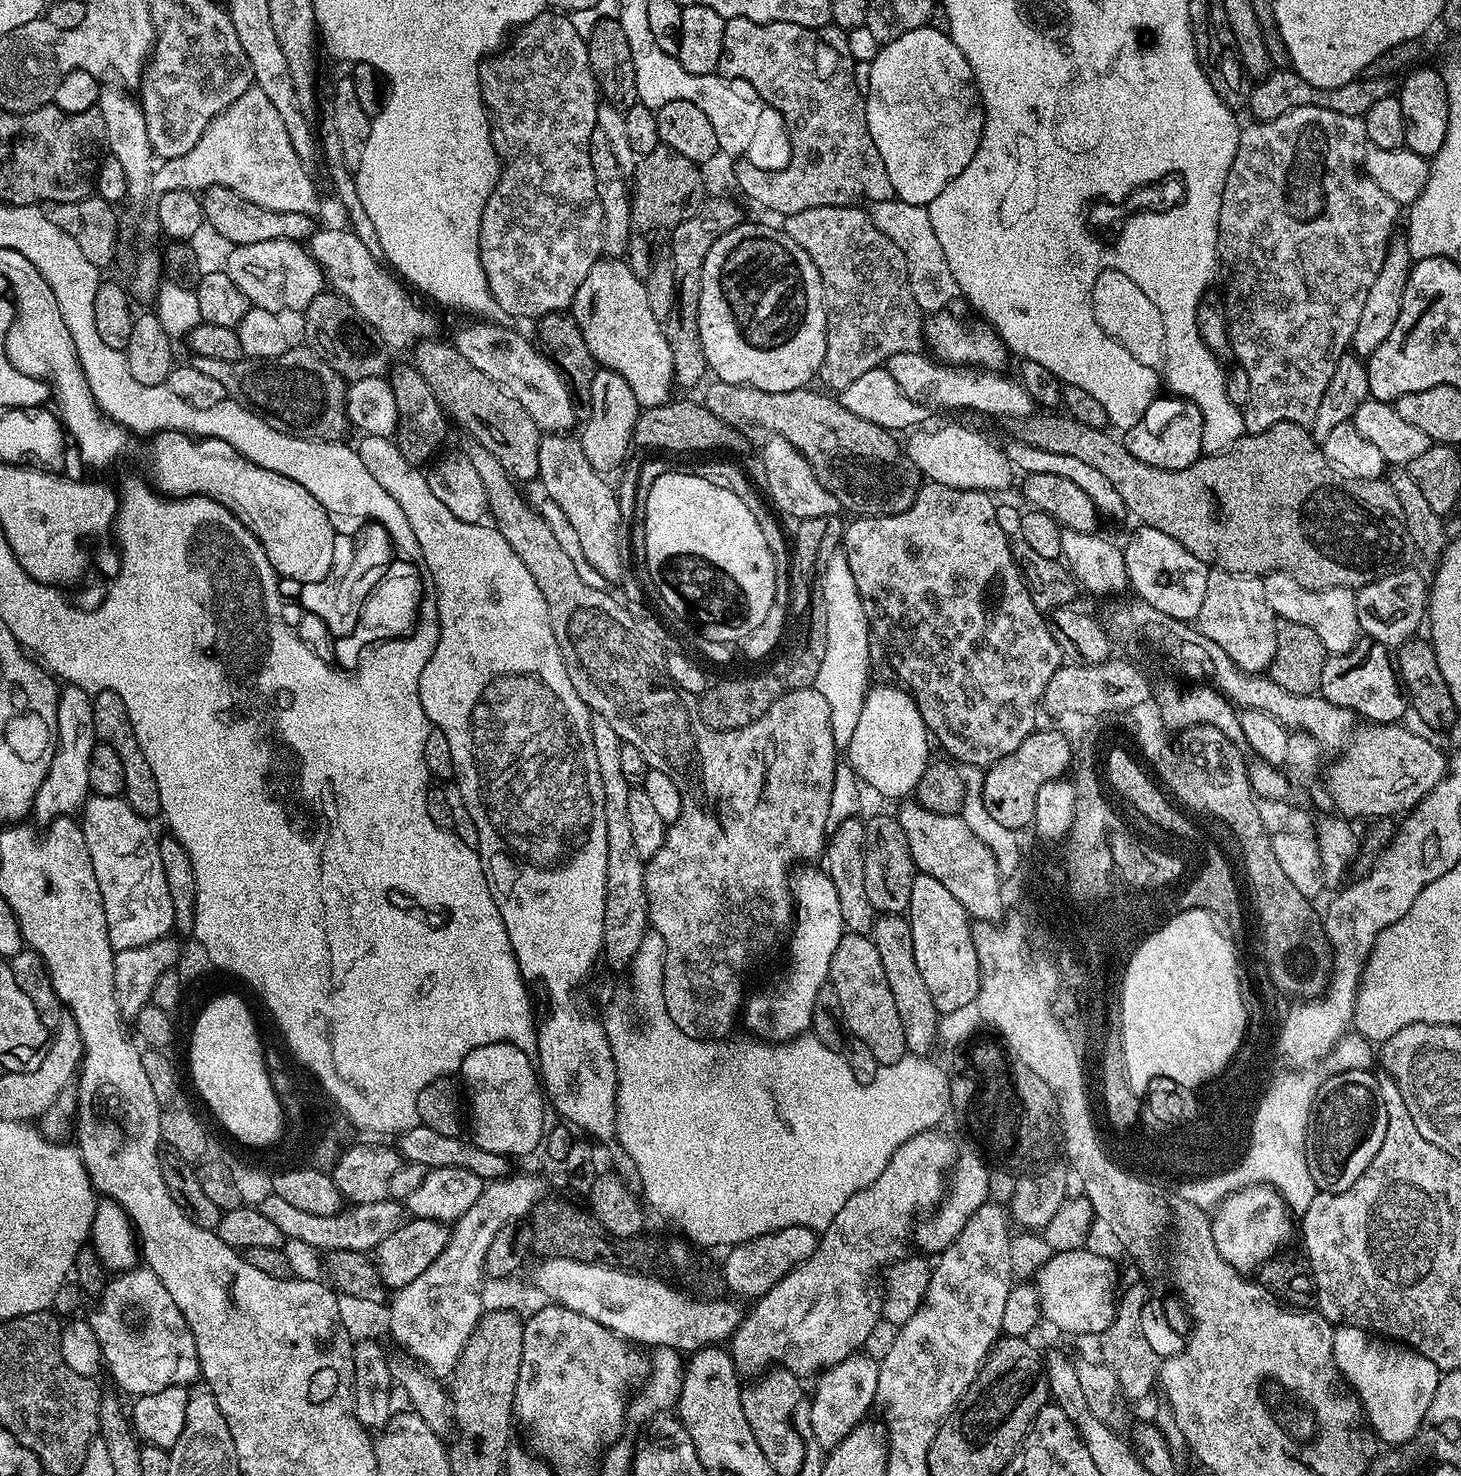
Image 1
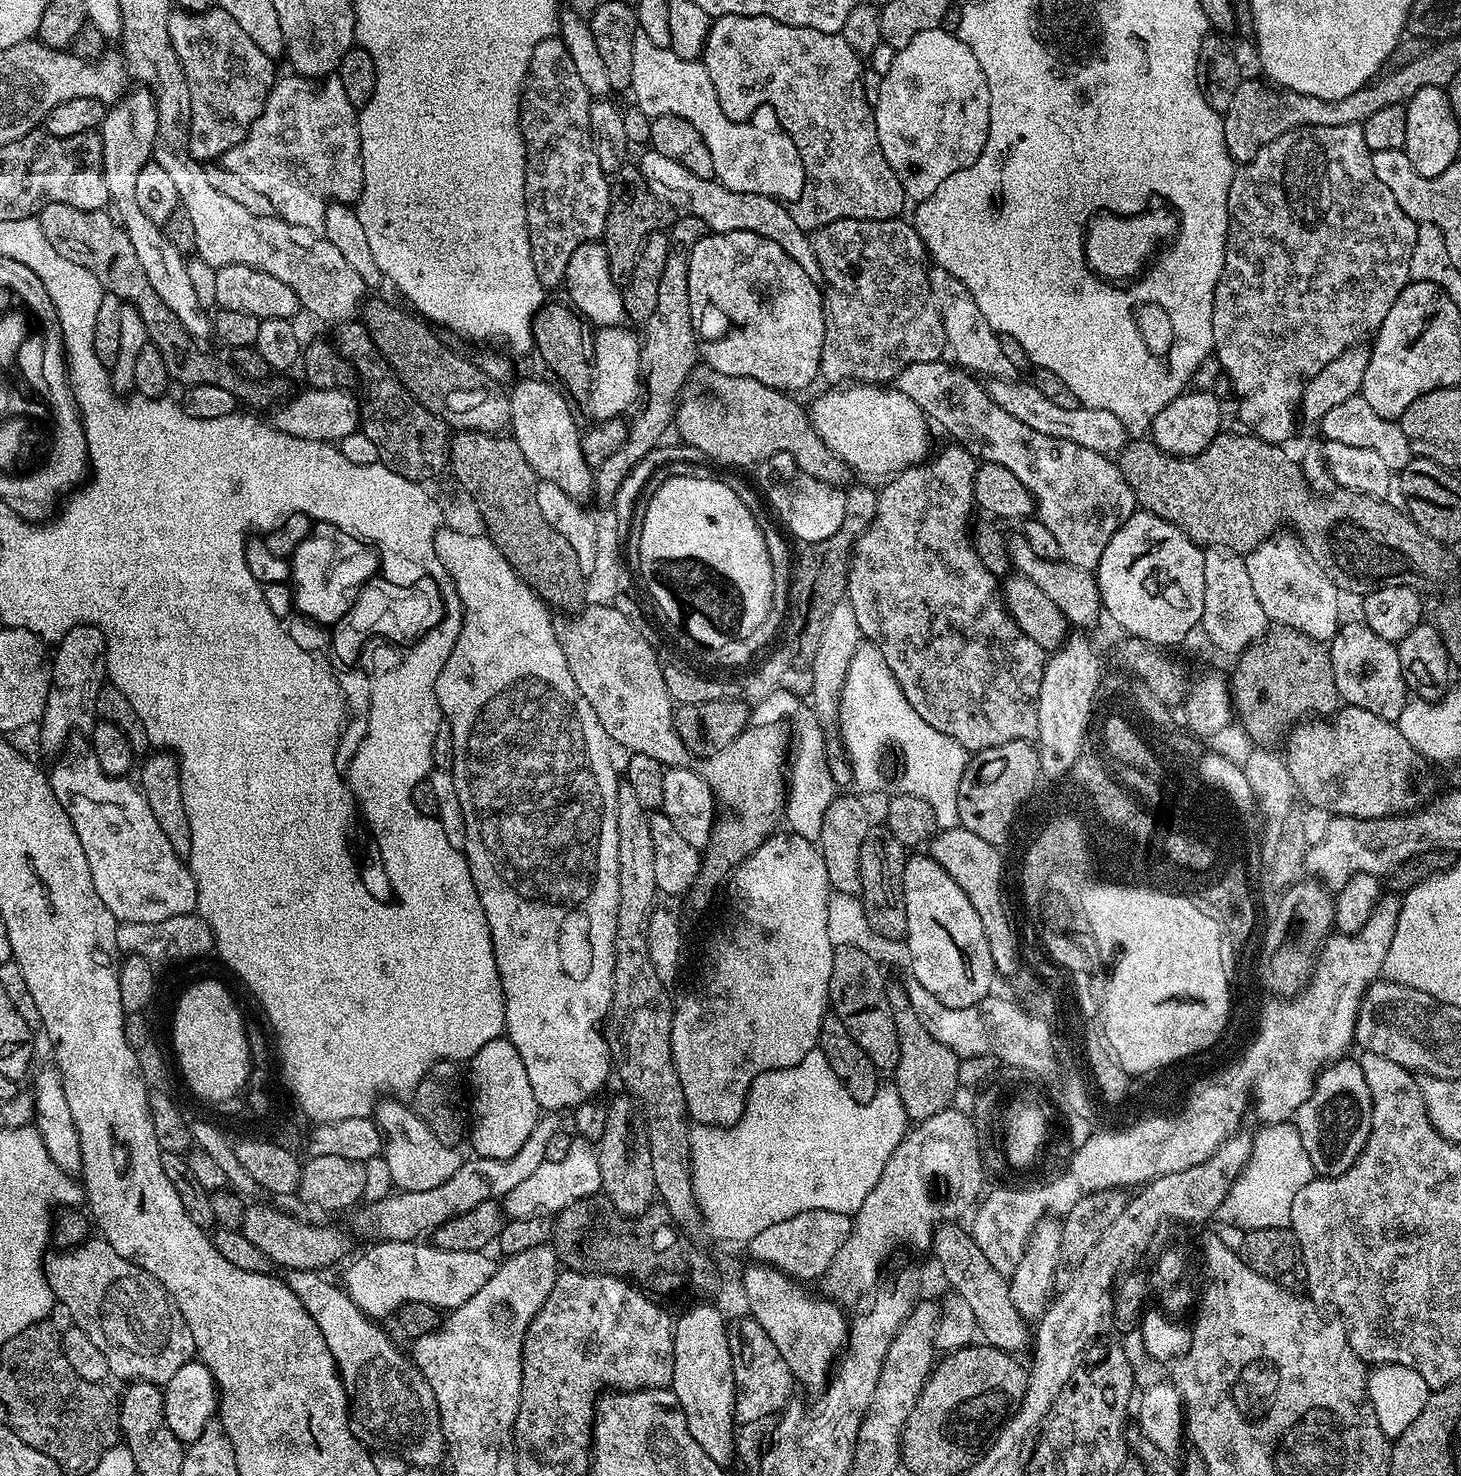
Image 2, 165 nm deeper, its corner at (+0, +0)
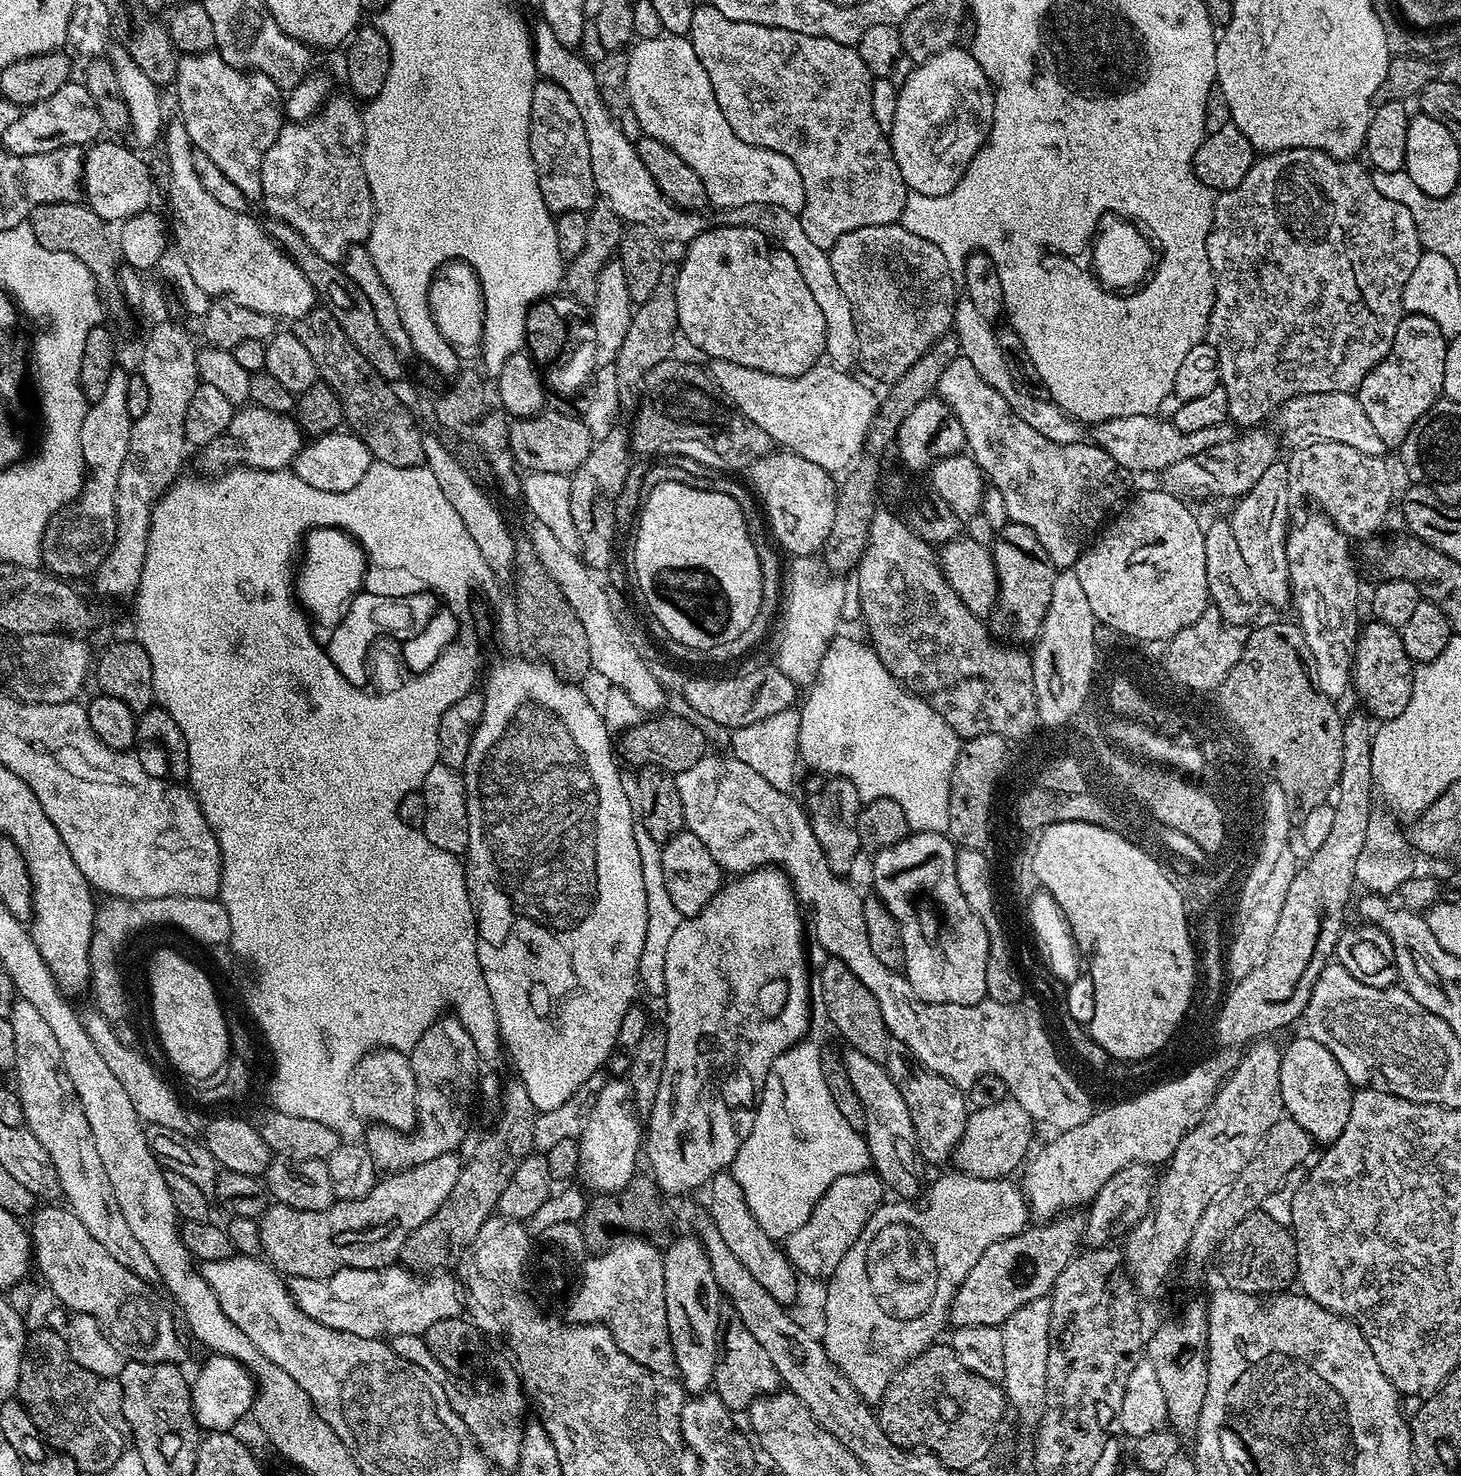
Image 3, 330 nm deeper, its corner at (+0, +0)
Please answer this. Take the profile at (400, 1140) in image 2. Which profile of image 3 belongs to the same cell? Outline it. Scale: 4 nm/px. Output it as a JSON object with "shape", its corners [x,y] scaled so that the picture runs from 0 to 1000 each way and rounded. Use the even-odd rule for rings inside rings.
{"shape":[[[256,710],[251,713],[242,722],[238,731],[238,746],[241,750],[241,756],[247,756],[255,763],[269,764],[280,768],[285,763],[285,731],[280,716],[269,710]]]}

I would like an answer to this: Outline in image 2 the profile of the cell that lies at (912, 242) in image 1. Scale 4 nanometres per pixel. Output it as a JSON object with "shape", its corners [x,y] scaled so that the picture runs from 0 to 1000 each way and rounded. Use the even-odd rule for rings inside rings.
{"shape":[[[643,180],[636,181],[635,188],[641,209],[645,215],[648,236],[650,241],[652,238],[651,243],[656,249],[671,256],[695,257],[696,249],[691,248],[684,234],[683,226],[678,221],[678,218],[675,218],[675,215],[672,215],[672,210],[669,210],[669,205],[667,205],[664,196],[661,196],[661,194],[658,194],[658,191],[653,188],[653,186]]]}

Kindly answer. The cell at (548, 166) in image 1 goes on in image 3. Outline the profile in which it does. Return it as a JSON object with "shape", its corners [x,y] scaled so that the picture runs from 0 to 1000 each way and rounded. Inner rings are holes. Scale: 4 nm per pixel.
{"shape":[[[368,54],[366,64],[363,64],[363,88],[363,104],[366,107],[368,118],[369,128],[375,143],[379,146],[387,144],[402,144],[409,136],[408,124],[407,123],[406,110],[404,109],[403,93],[398,83],[398,77],[393,69],[390,69],[390,64],[385,61],[378,54]]]}

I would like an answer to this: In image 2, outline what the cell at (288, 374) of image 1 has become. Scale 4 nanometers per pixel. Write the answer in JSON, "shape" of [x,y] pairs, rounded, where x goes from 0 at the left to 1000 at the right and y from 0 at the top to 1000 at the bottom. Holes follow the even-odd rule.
{"shape":[[[32,138],[26,144],[26,148],[29,153],[29,159],[31,159],[34,167],[37,167],[37,169],[40,169],[42,175],[48,175],[48,178],[59,180],[59,183],[62,183],[62,186],[67,188],[72,198],[78,199],[84,205],[90,206],[92,210],[94,210],[97,221],[100,221],[102,233],[105,234],[108,240],[111,240],[111,245],[114,245],[116,258],[120,259],[121,257],[124,262],[149,260],[153,264],[156,264],[165,274],[173,274],[175,276],[181,276],[186,273],[188,274],[195,268],[194,259],[188,257],[188,256],[170,257],[163,253],[158,246],[151,247],[149,242],[139,238],[137,236],[139,235],[133,232],[131,228],[120,217],[119,213],[111,205],[111,202],[105,199],[105,194],[103,194],[97,180],[94,178],[94,172],[92,172],[89,161],[84,154],[76,146],[74,147],[74,145],[71,142],[65,144],[53,142],[44,138]]]}

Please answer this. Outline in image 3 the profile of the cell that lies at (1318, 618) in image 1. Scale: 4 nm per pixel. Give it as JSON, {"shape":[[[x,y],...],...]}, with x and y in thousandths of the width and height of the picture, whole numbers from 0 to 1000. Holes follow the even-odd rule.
{"shape":[[[874,313],[861,324],[860,329],[845,339],[846,345],[842,349],[845,365],[847,367],[850,379],[856,386],[858,400],[861,400],[863,407],[871,412],[882,411],[884,407],[883,383],[881,381],[882,354],[882,315]]]}

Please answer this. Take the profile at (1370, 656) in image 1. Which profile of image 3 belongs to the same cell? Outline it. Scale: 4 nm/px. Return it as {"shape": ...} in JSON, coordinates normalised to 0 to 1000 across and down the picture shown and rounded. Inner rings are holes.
{"shape":[[[941,419],[937,421],[936,423],[934,422],[930,426],[925,463],[927,464],[927,469],[928,466],[929,470],[931,471],[932,476],[936,479],[936,484],[947,489],[957,486],[957,484],[960,484],[960,481],[965,478],[968,448],[962,443],[962,438],[960,438],[960,432],[956,426]]]}

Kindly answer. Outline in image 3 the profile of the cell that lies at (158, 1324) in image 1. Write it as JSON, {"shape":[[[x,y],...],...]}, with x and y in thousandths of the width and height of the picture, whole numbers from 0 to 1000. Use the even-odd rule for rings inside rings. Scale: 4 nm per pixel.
{"shape":[[[27,817],[21,822],[21,837],[22,839],[22,850],[24,861],[27,861],[29,867],[33,869],[33,873],[39,878],[40,883],[46,886],[47,890],[62,890],[70,898],[71,903],[77,908],[77,911],[88,921],[103,923],[103,924],[116,924],[123,922],[123,905],[120,903],[120,897],[115,890],[116,884],[107,879],[105,871],[101,867],[94,866],[81,852],[75,852],[75,849],[67,842],[62,833],[53,828],[53,825],[46,818]]]}

